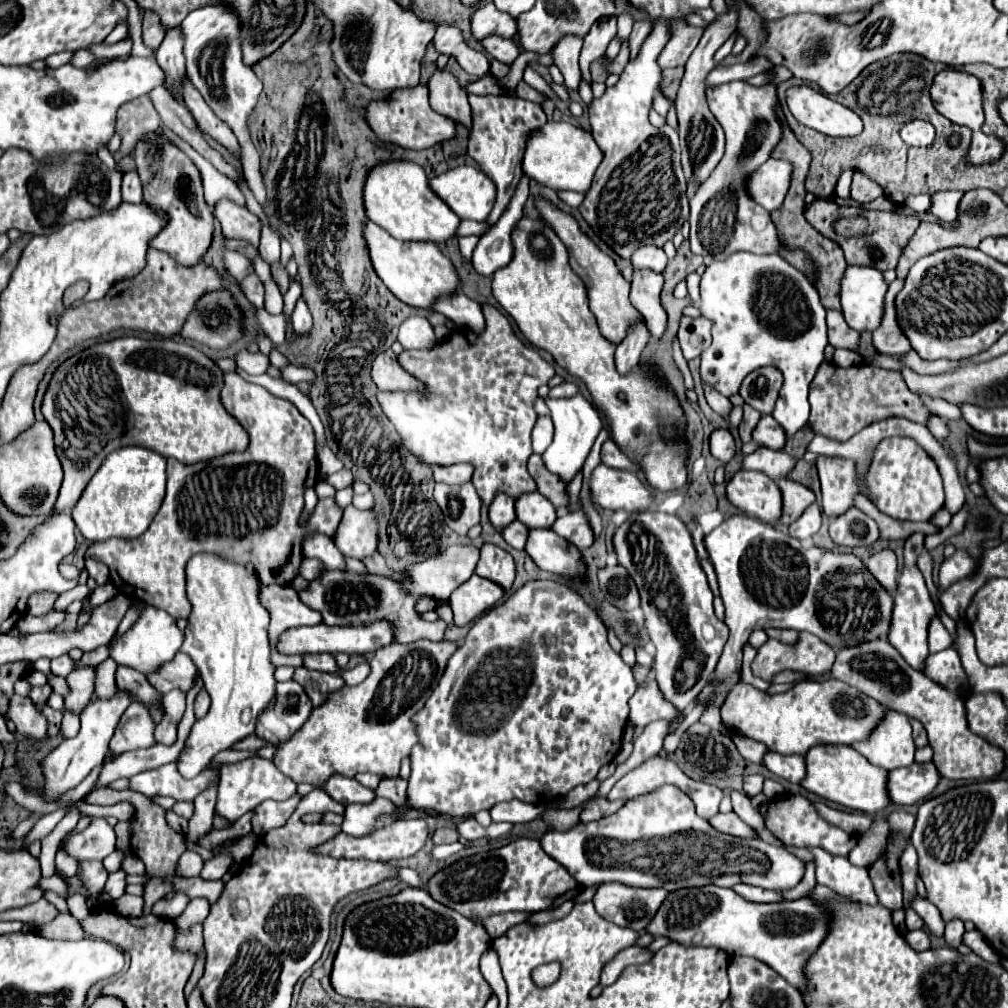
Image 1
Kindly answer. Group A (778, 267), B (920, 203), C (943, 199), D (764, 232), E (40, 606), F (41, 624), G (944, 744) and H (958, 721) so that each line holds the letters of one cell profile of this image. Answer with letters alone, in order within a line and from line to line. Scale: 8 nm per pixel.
A
B
C
D
E
F
G H

